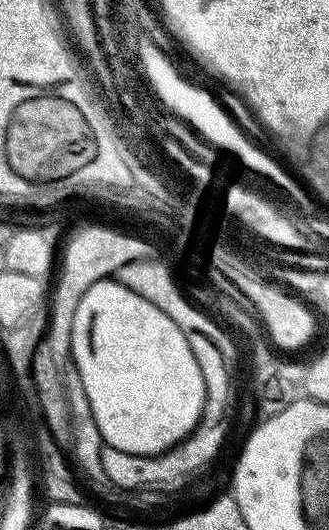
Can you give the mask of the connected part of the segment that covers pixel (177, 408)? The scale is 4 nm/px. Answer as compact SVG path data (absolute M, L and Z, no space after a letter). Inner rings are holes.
M115 278L96 283L84 294L82 301L78 301L72 330L71 362L81 377L103 442L127 454L134 455L145 449L174 448L196 431L200 414L206 411L202 368L186 341L183 329L174 325L162 309L116 282Z

